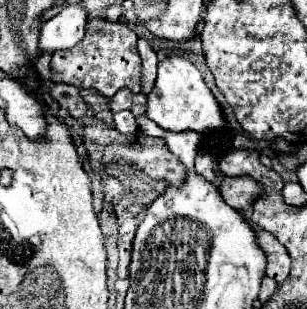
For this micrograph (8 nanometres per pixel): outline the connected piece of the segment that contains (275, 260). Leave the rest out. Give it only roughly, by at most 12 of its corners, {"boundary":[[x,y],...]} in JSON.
{"boundary":[[259,230],[267,254],[267,276],[287,282],[291,258],[275,236]]}

